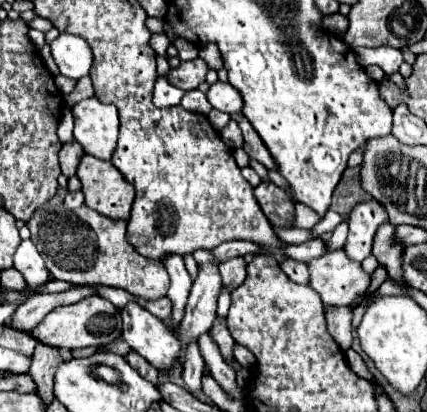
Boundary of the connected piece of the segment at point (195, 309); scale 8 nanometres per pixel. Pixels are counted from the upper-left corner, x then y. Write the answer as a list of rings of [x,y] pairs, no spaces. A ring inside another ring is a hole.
[[[196,251],[194,259],[198,263],[198,277],[192,285],[186,315],[182,321],[184,335],[176,335],[182,343],[182,359],[186,351],[186,339],[198,339],[198,335],[210,331],[216,319],[216,303],[222,289],[218,273],[220,261],[210,251]]]

